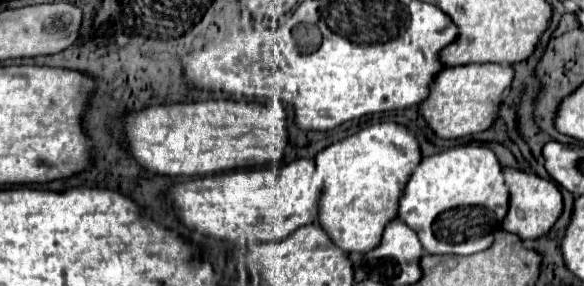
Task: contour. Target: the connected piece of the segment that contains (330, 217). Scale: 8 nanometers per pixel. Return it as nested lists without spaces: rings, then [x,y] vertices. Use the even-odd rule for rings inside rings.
[[[378,123],[378,125],[362,129],[360,133],[352,137],[346,137],[344,141],[338,141],[326,147],[314,157],[314,161],[320,165],[320,171],[324,173],[324,195],[320,197],[318,225],[326,229],[330,239],[340,249],[348,253],[354,253],[354,251],[366,253],[366,249],[380,245],[384,225],[388,225],[388,221],[394,221],[398,217],[400,191],[404,191],[408,177],[416,171],[416,165],[420,165],[422,151],[420,151],[418,137],[408,127],[400,123]]]

